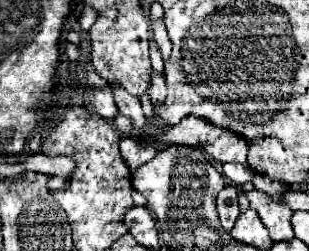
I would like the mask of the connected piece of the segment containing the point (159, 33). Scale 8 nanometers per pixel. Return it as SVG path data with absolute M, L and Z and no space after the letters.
M152 23L152 29L154 29L154 39L156 39L158 47L160 47L162 59L164 59L164 63L168 63L170 51L172 51L172 43L170 43L170 39L166 35L166 27L164 27L164 23Z

